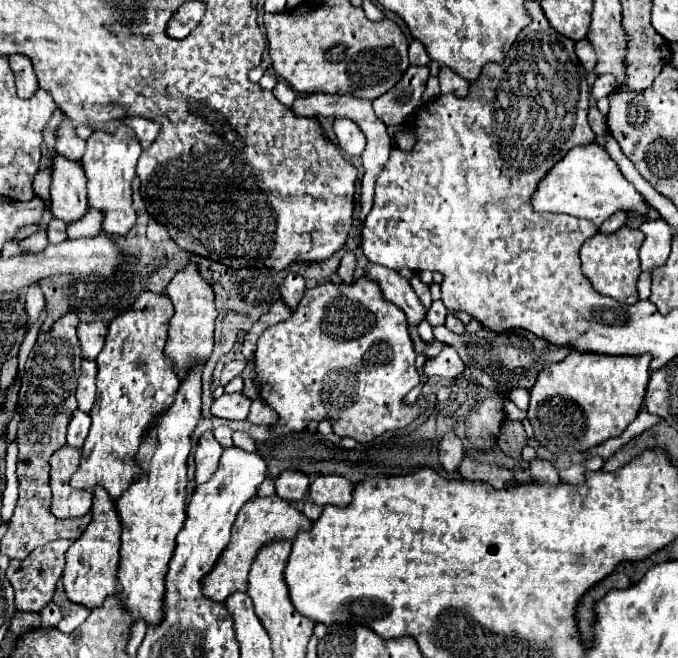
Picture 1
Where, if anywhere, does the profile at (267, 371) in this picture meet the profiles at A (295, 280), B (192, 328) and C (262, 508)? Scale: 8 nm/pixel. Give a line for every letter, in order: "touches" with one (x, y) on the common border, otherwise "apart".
A: touches (300, 300)
B: apart
C: apart

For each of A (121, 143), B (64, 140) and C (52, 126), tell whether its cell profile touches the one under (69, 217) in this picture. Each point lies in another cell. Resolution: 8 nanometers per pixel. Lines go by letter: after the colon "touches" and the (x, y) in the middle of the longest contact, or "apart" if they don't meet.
A: touches (86, 183)
B: touches (68, 158)
C: touches (53, 163)

